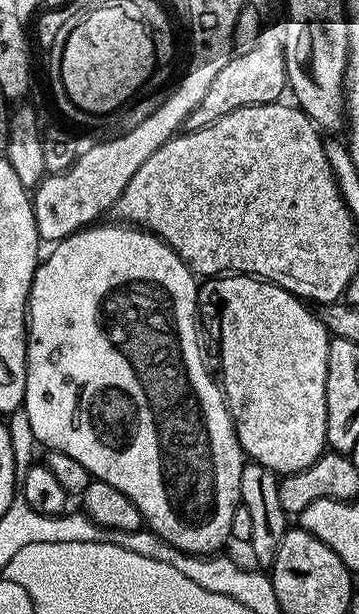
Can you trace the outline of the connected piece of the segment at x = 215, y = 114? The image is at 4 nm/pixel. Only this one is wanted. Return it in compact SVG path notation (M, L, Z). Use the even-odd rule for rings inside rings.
M264 25L257 36L257 44L249 48L249 52L235 54L228 58L225 68L217 72L213 84L209 84L209 92L201 99L201 104L193 108L187 117L187 130L199 130L202 126L221 120L221 116L229 116L237 108L246 106L264 106L270 102L278 102L288 89L287 69L283 55L283 32L278 25Z

